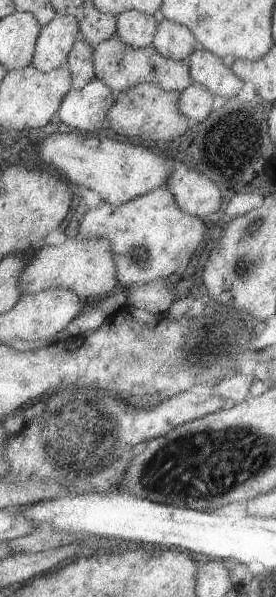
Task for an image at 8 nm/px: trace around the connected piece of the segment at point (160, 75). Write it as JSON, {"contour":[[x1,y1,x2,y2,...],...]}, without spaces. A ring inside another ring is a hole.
{"contour":[[117,34,95,46,94,62,96,77,105,81,116,93,142,83,154,83,162,87,163,91,181,92,193,82,190,76,190,68,186,64,159,55,153,45,143,49,132,48]]}

